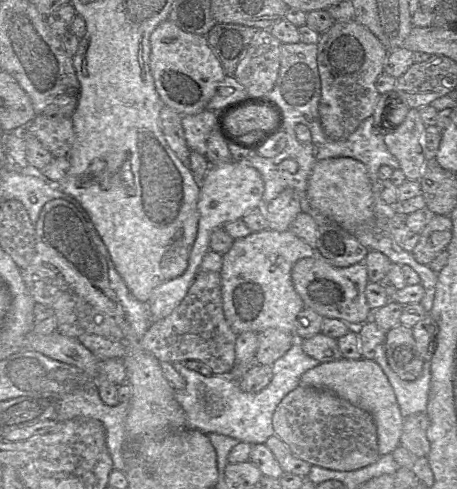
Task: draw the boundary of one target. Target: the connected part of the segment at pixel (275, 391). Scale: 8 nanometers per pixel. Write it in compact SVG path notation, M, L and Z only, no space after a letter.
M296 339L292 347L272 364L271 382L256 393L243 391L239 381L231 378L229 373L206 376L187 368L183 362L172 363L186 380L185 388L175 391L175 398L186 413L189 427L207 435L219 433L252 445L265 444L275 435L273 415L282 399L300 385L300 378L306 371L321 364L303 351L302 340Z

